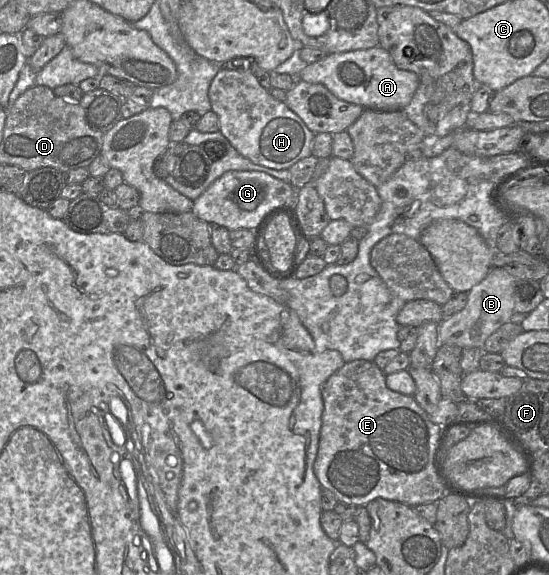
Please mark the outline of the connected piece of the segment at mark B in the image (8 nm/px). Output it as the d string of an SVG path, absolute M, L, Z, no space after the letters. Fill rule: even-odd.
M492 267L487 276L467 293L465 307L443 318L438 324L437 348L455 345L461 349L483 348L486 339L503 324L510 322L514 311L514 288L518 280L502 268Z

